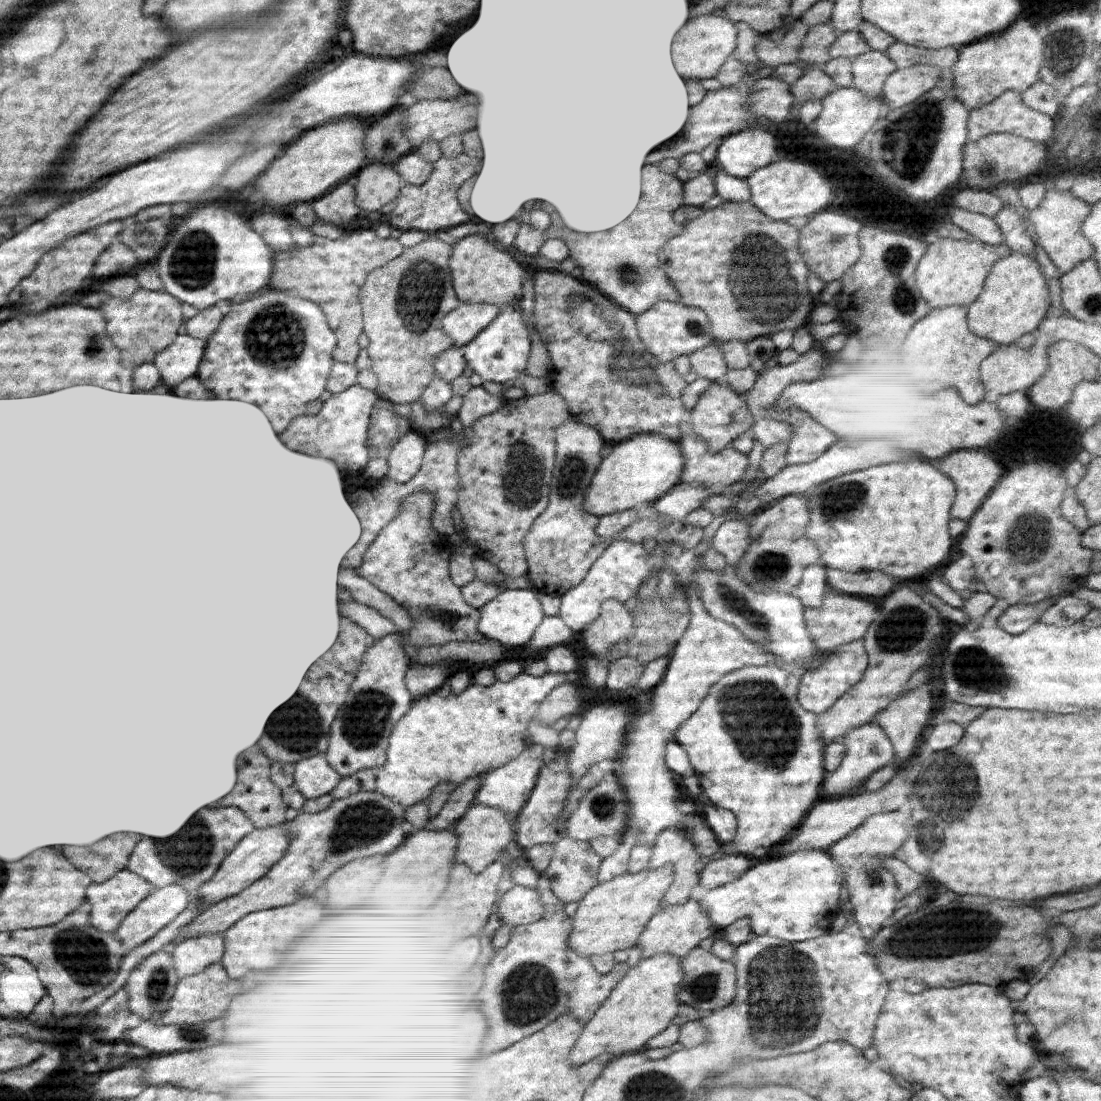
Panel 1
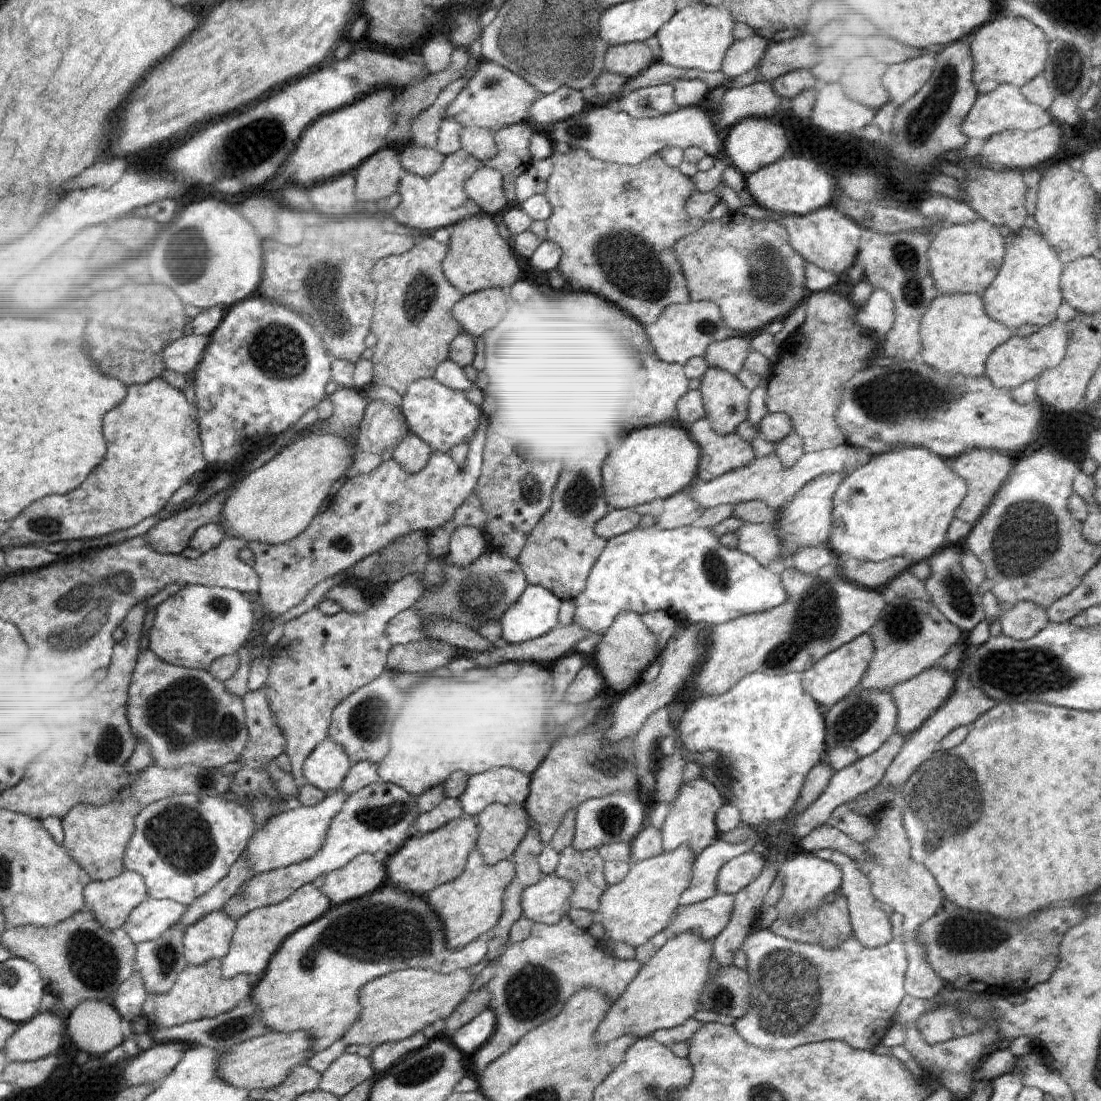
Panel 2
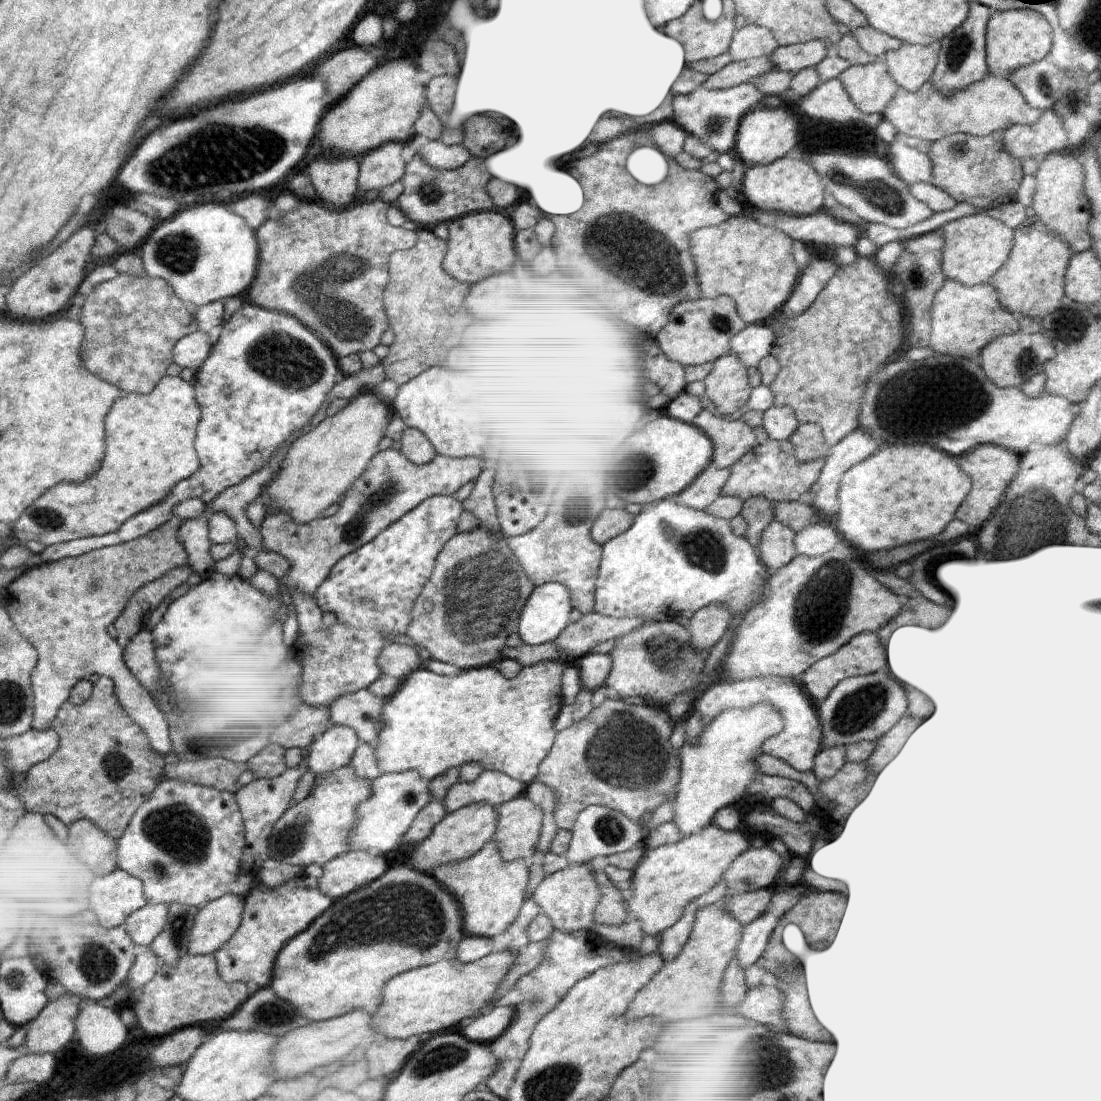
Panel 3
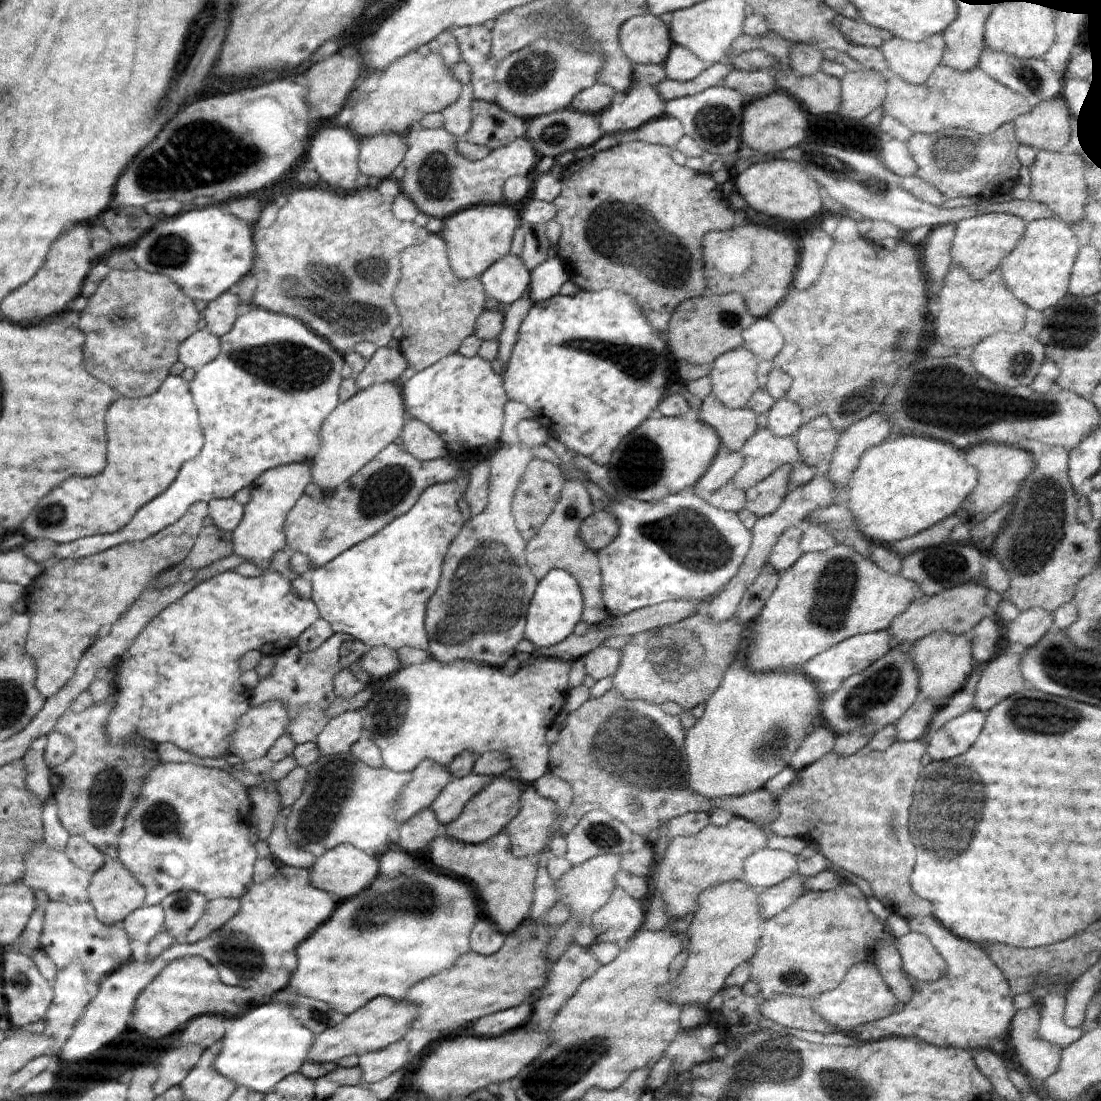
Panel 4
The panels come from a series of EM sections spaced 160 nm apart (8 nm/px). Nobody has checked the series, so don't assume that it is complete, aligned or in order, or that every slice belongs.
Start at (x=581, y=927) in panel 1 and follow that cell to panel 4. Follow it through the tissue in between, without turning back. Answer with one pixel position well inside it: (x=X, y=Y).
(x=694, y=863)

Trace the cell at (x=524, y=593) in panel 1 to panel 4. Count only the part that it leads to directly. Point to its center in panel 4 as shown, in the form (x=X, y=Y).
(x=558, y=606)

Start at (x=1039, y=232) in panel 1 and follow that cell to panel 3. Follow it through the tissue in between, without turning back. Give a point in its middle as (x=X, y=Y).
(x=1060, y=201)

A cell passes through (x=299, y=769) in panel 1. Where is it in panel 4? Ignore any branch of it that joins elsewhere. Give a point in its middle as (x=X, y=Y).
(x=338, y=737)

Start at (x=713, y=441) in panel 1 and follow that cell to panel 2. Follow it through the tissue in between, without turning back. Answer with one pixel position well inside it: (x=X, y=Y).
(x=727, y=399)

